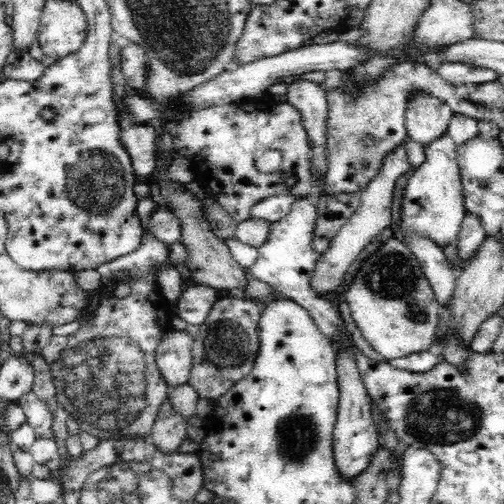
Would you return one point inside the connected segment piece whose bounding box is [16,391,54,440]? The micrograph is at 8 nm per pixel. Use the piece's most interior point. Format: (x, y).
(37, 413)

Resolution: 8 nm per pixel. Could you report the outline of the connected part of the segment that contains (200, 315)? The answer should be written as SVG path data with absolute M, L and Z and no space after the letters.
M188 283L175 302L177 315L190 325L203 324L216 300L218 292L215 288Z

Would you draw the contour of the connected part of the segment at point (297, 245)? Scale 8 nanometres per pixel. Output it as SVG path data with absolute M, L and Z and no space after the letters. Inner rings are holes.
M298 199L287 216L271 226L266 242L257 250L259 258L253 266L246 268L249 275L276 287L275 294L284 294L286 298L303 306L314 320L314 325L331 343L342 344L348 336L340 311L330 301L316 294L310 286L310 275L318 262L319 255L312 247L314 228L316 228L317 209L313 199Z

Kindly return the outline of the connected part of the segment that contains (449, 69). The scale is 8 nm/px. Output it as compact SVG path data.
M445 62L437 68L442 79L454 85L486 84L499 78L499 74L488 68L478 68L460 62Z

